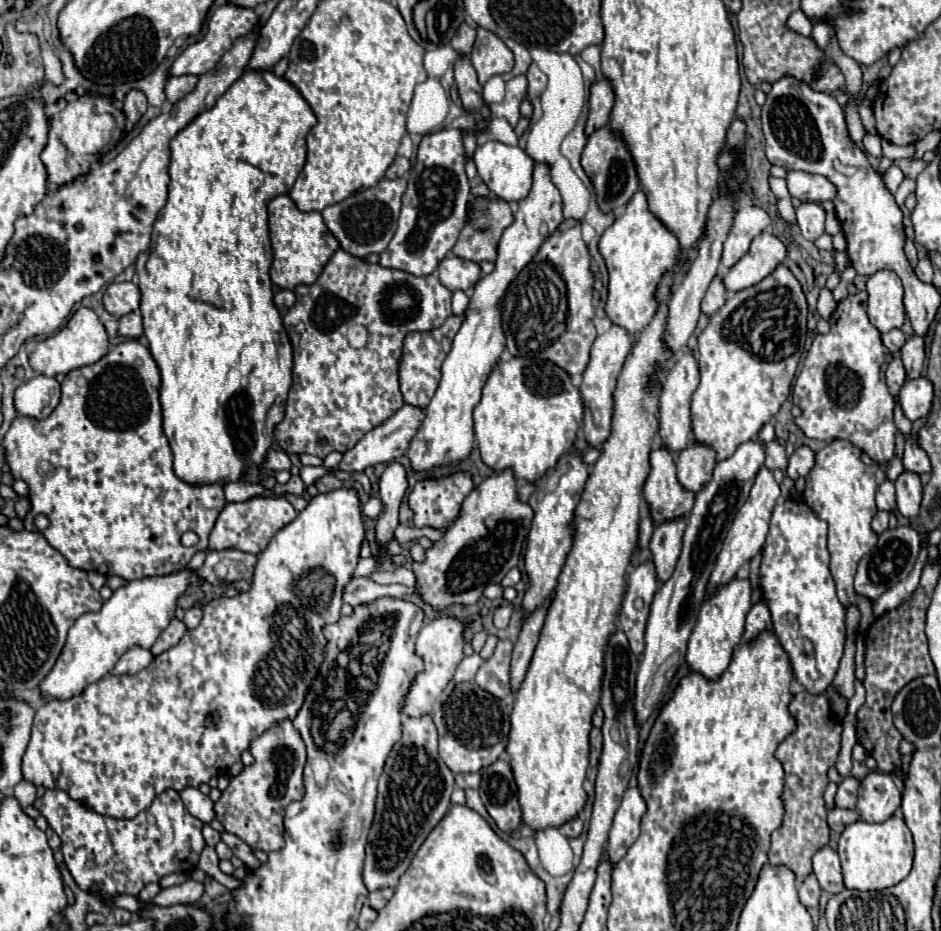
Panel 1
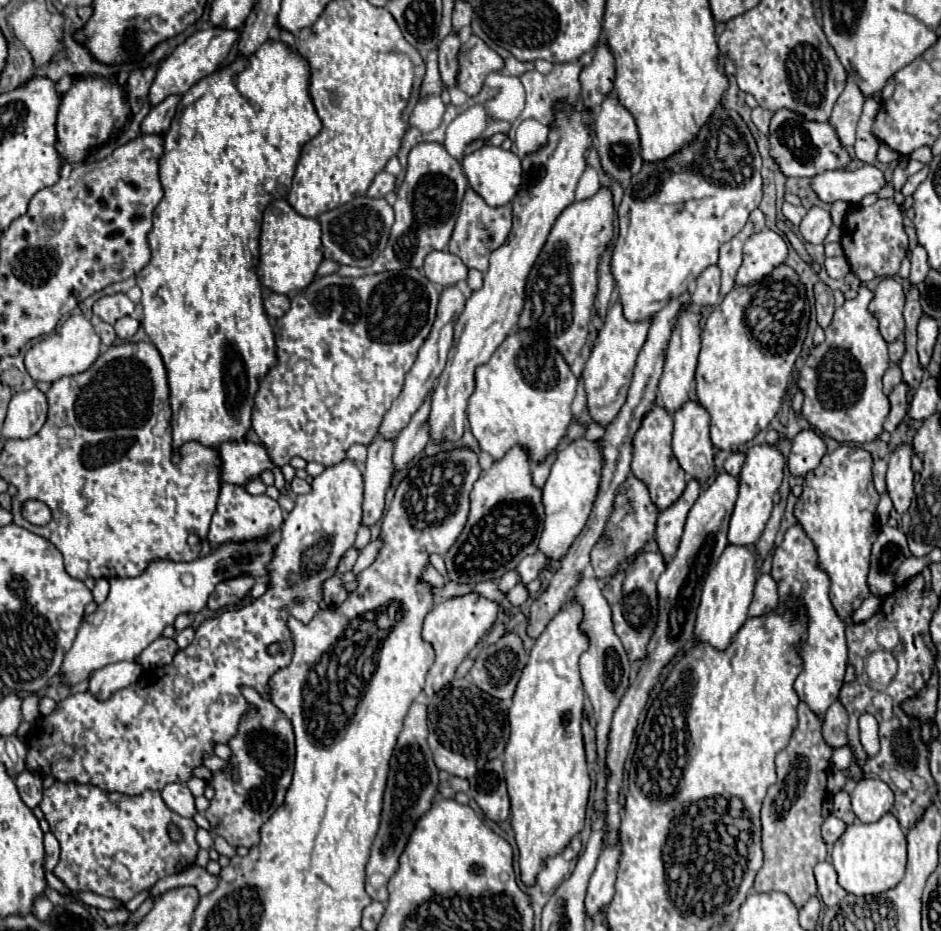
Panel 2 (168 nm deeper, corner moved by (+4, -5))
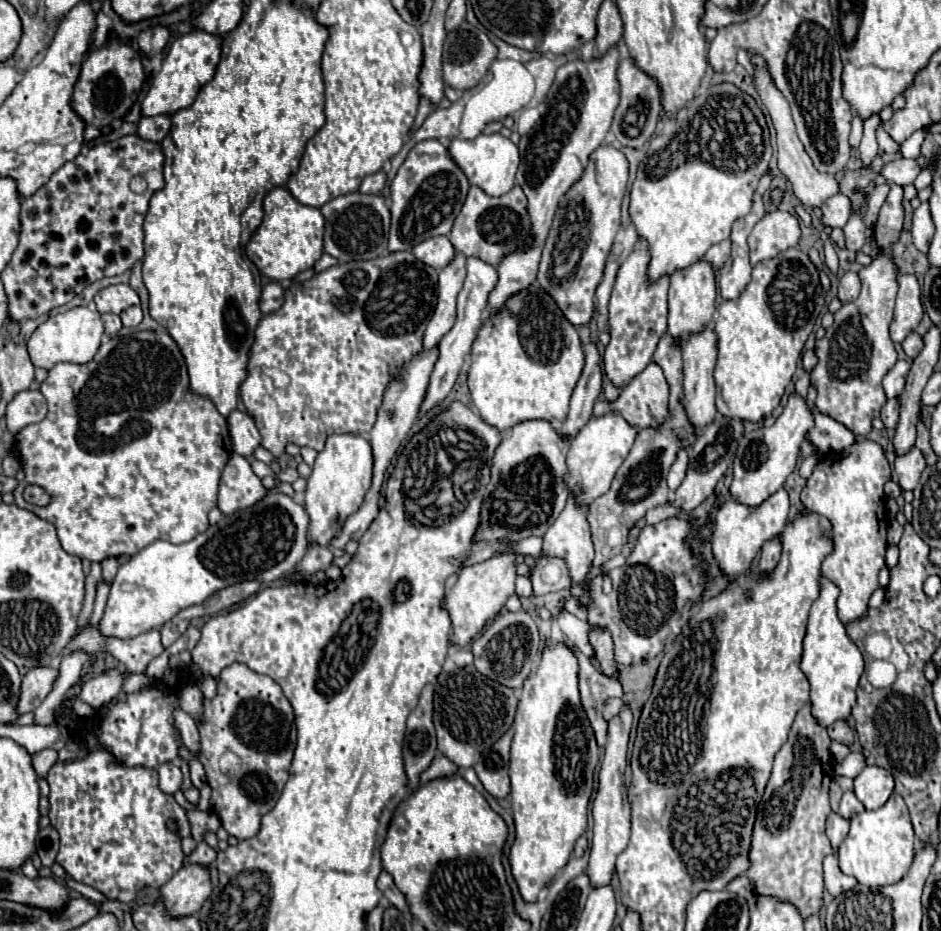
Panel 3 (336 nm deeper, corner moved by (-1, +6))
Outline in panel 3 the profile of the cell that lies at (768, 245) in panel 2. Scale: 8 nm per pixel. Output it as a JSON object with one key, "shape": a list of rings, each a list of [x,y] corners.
{"shape":[[[772,210],[752,228],[748,236],[750,262],[758,264],[762,260],[774,258],[778,252],[784,252],[790,246],[796,246],[800,240],[798,218],[790,212]]]}

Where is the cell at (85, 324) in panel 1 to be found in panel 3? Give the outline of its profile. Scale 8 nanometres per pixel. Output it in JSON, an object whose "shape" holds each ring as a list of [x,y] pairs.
{"shape":[[[76,306],[56,316],[50,316],[44,324],[40,324],[28,340],[28,354],[36,368],[46,368],[46,370],[52,370],[58,362],[88,364],[100,346],[102,334],[104,334],[104,324],[100,314],[86,306]]]}

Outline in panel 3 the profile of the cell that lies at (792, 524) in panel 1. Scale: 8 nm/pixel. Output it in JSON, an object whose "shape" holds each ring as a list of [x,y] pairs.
{"shape":[[[822,582],[820,598],[812,604],[806,636],[802,642],[804,654],[800,662],[800,670],[810,682],[810,704],[816,722],[824,728],[832,726],[838,720],[846,720],[856,704],[856,688],[858,680],[864,672],[864,660],[858,646],[846,636],[846,626],[838,620],[836,614],[836,598],[838,588],[832,582]]]}

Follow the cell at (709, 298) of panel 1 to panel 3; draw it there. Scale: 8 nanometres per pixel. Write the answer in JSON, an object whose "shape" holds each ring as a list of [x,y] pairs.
{"shape":[[[722,240],[718,244],[714,244],[708,252],[706,252],[706,260],[710,260],[710,264],[714,264],[714,268],[722,268],[722,264],[728,260],[730,256],[730,240]]]}

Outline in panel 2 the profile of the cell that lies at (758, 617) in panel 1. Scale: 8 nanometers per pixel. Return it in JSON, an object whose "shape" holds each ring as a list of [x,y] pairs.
{"shape":[[[761,575],[755,585],[755,597],[749,605],[749,617],[763,617],[779,605],[779,595],[777,595],[777,585],[771,575]]]}

